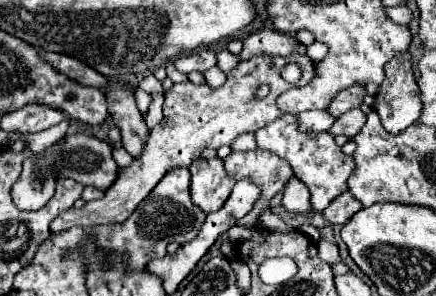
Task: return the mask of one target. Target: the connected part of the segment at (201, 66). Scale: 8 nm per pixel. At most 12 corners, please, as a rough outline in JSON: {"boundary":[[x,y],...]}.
{"boundary":[[210,49],[176,57],[174,65],[182,73],[200,71],[216,65]]}

